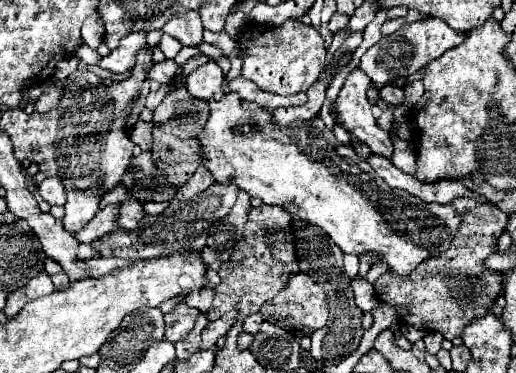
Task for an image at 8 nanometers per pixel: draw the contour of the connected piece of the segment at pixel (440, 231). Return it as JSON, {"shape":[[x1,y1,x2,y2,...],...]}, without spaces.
{"shape":[[236,93,224,95,222,101,208,101,208,107,210,117,196,139,200,143,204,167,212,173,214,181,232,181,250,197,258,197,266,205,280,205,296,219,320,227,342,249,342,253,356,253,360,257,366,251,374,251,380,261,388,265,388,271,406,279,424,259,446,251,458,233,462,217,452,205,428,205,422,199,408,195,406,191,388,187,376,175,376,171,368,167,368,163,362,165,364,161,356,155,352,145,340,143,334,137,332,129,328,129,320,117,290,123,290,127,272,129,272,113,266,109,256,113,242,109,240,97]]}

